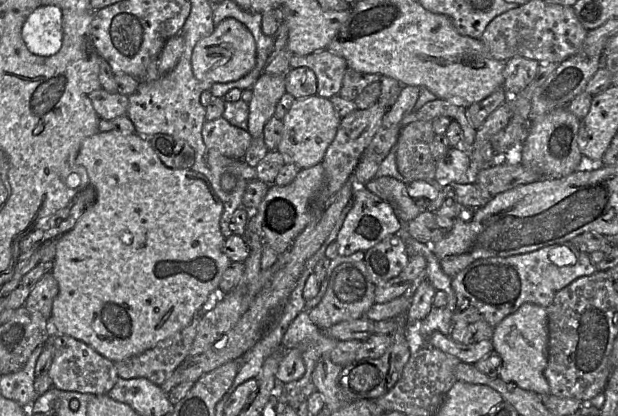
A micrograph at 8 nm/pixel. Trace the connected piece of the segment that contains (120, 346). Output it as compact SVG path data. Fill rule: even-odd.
M117 130L99 131L83 140L76 162L85 168L89 185L95 189L96 197L84 209L75 225L55 239L56 253L52 260L50 273L57 280L59 291L53 300L49 323L54 333L66 334L81 340L104 357L116 362L139 355L153 348L158 342L182 330L202 310L209 294L219 288L223 273L232 262L223 252L226 239L220 228L223 204L206 176L191 169L167 168L160 161L148 140L138 133L130 134Z

